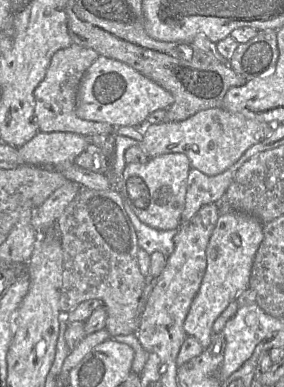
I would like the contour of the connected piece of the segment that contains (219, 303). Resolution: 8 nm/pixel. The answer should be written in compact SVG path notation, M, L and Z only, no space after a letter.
M231 210L219 217L206 249L205 275L183 324L186 334L195 337L204 348L211 343L215 320L250 287L255 255L263 238L262 222L249 214Z

